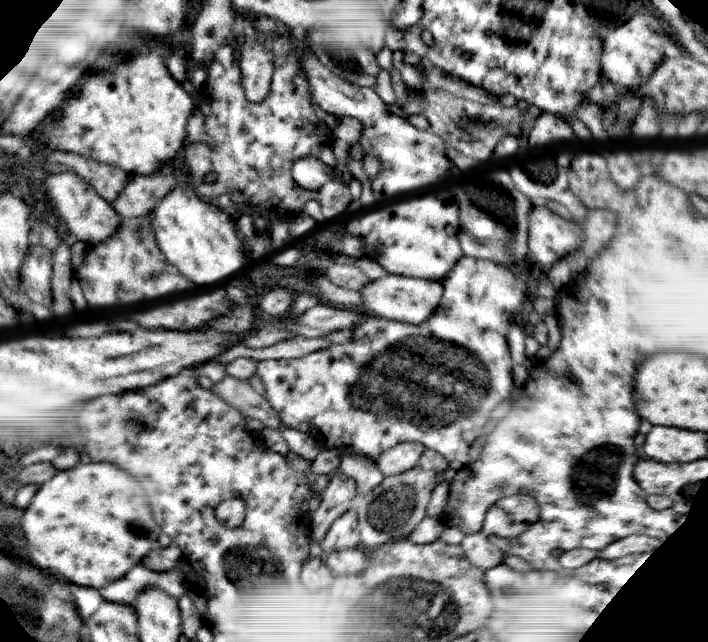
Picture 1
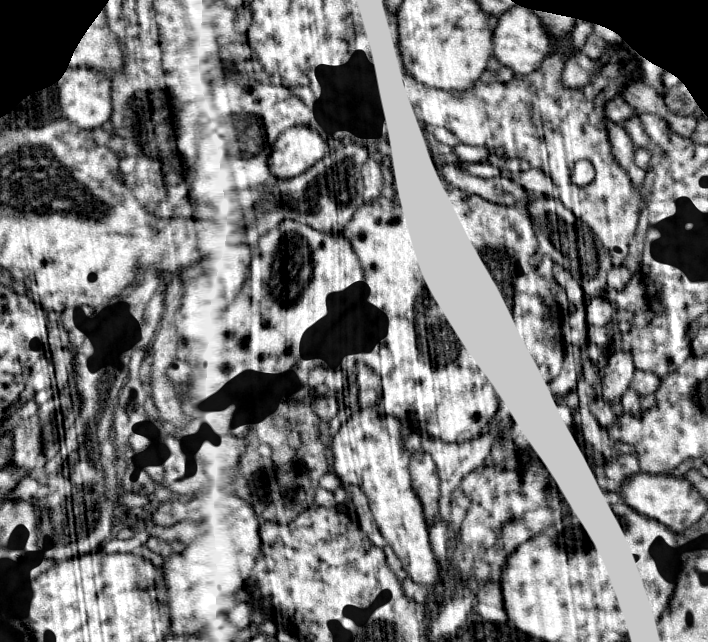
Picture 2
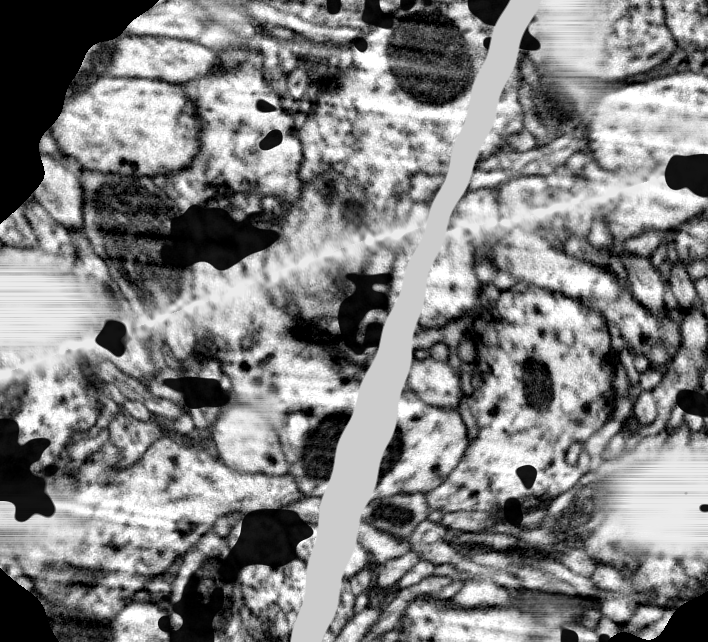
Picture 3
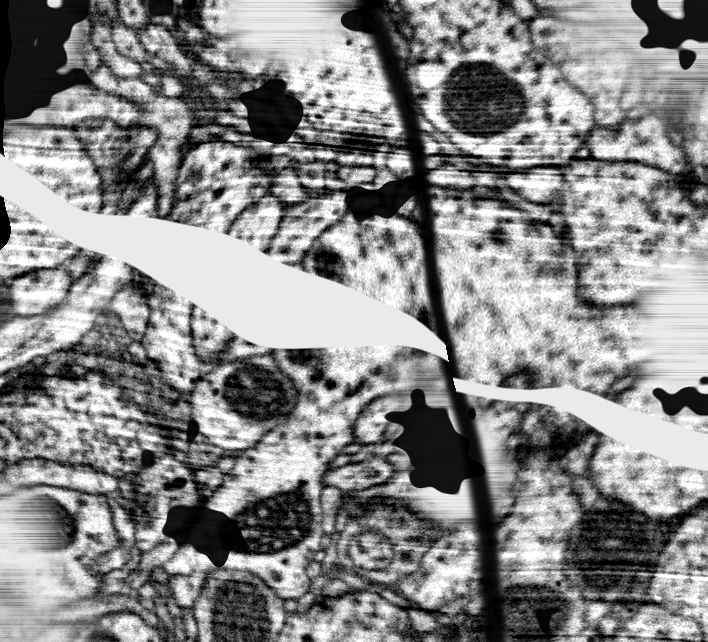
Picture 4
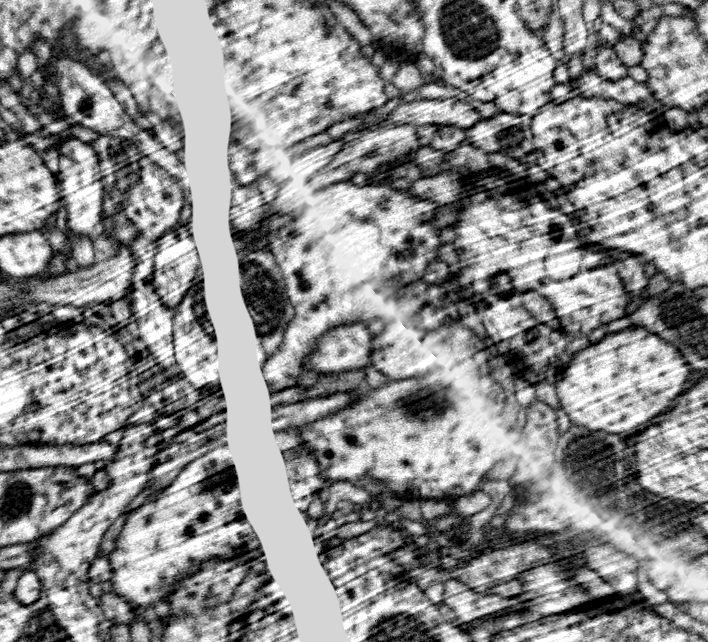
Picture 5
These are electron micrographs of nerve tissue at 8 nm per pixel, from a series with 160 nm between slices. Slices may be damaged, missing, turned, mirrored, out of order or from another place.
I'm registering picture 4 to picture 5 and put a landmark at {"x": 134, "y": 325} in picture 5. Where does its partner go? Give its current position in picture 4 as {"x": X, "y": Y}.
{"x": 148, "y": 385}

